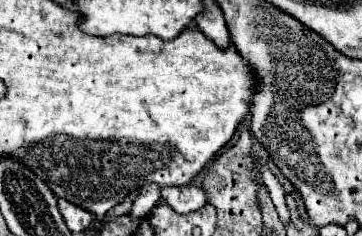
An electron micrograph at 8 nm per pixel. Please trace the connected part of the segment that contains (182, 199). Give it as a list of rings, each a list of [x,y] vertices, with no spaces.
[[[161,186],[161,198],[179,214],[201,210],[207,204],[205,190],[197,186]]]

